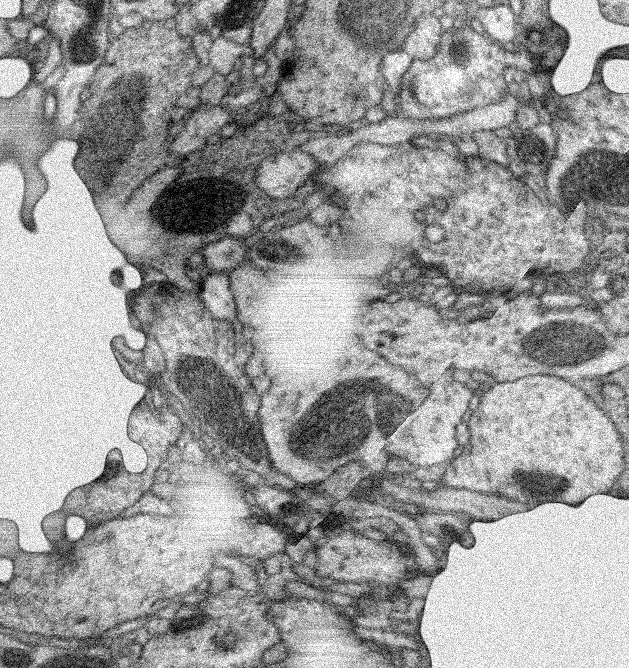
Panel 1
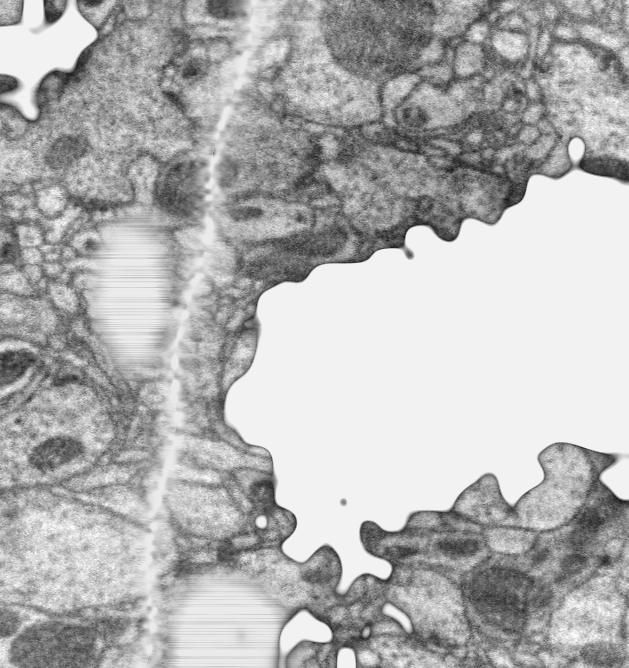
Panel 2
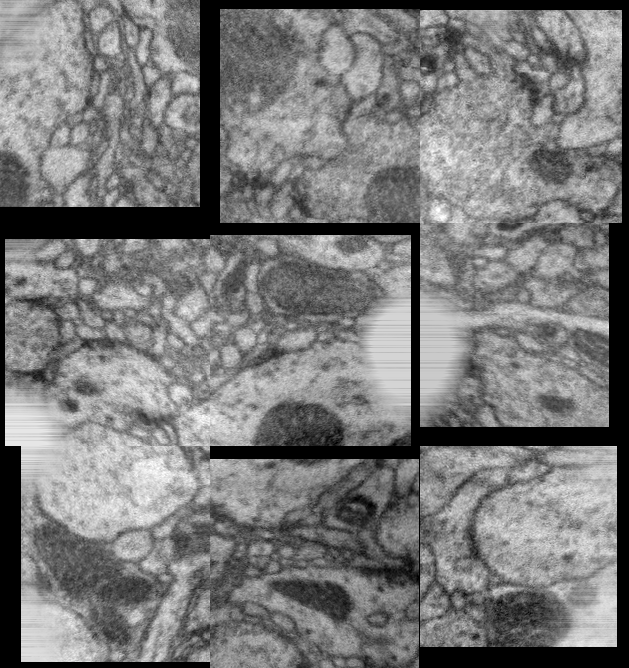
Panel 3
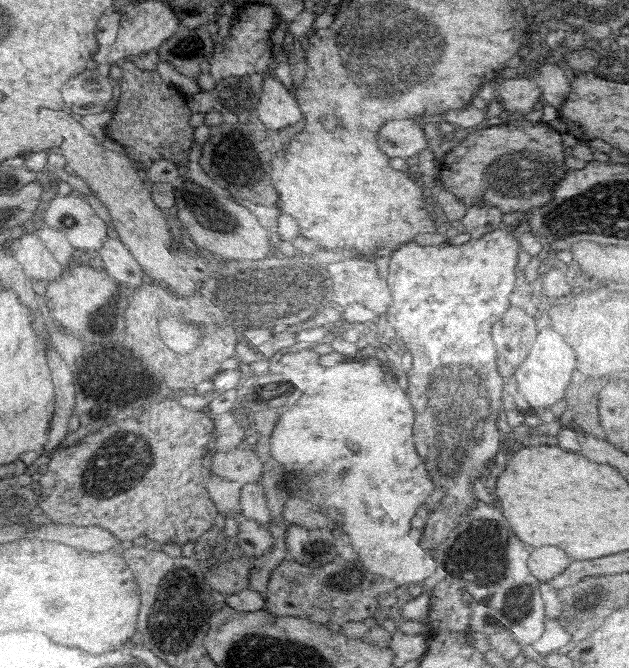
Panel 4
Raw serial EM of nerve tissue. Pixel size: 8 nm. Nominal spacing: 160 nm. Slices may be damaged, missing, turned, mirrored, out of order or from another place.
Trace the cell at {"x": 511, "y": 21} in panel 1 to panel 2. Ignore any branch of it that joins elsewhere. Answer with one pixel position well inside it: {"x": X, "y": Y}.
{"x": 512, "y": 47}

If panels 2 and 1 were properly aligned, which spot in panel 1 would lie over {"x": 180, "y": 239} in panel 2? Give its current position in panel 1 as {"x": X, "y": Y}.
{"x": 202, "y": 266}

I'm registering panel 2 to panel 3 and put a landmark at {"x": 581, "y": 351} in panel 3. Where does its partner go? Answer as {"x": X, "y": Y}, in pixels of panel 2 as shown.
{"x": 46, "y": 376}

